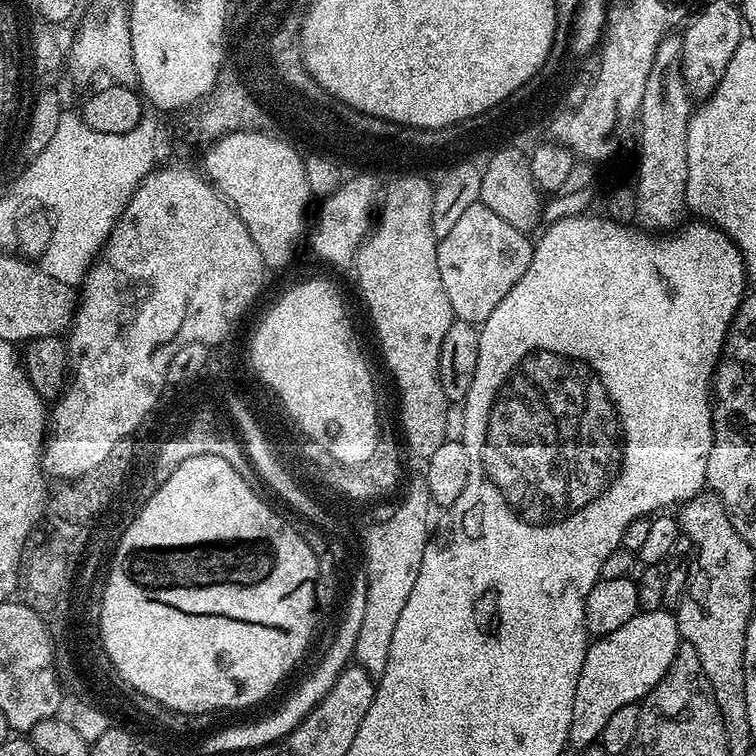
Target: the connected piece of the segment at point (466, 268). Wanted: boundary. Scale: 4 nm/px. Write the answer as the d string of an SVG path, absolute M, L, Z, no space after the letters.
M477 202L474 206L469 206L462 218L454 222L454 227L450 229L450 234L439 237L436 245L438 254L438 274L442 274L442 286L446 290L446 298L450 298L452 315L455 319L465 320L474 325L481 325L490 314L494 314L494 306L510 294L510 290L526 274L526 270L532 261L532 250L534 244L525 233L520 232L510 222L503 218L498 218L494 210L490 210L484 204Z

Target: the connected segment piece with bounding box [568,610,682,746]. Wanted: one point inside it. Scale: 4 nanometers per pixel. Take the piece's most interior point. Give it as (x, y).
(620, 668)

